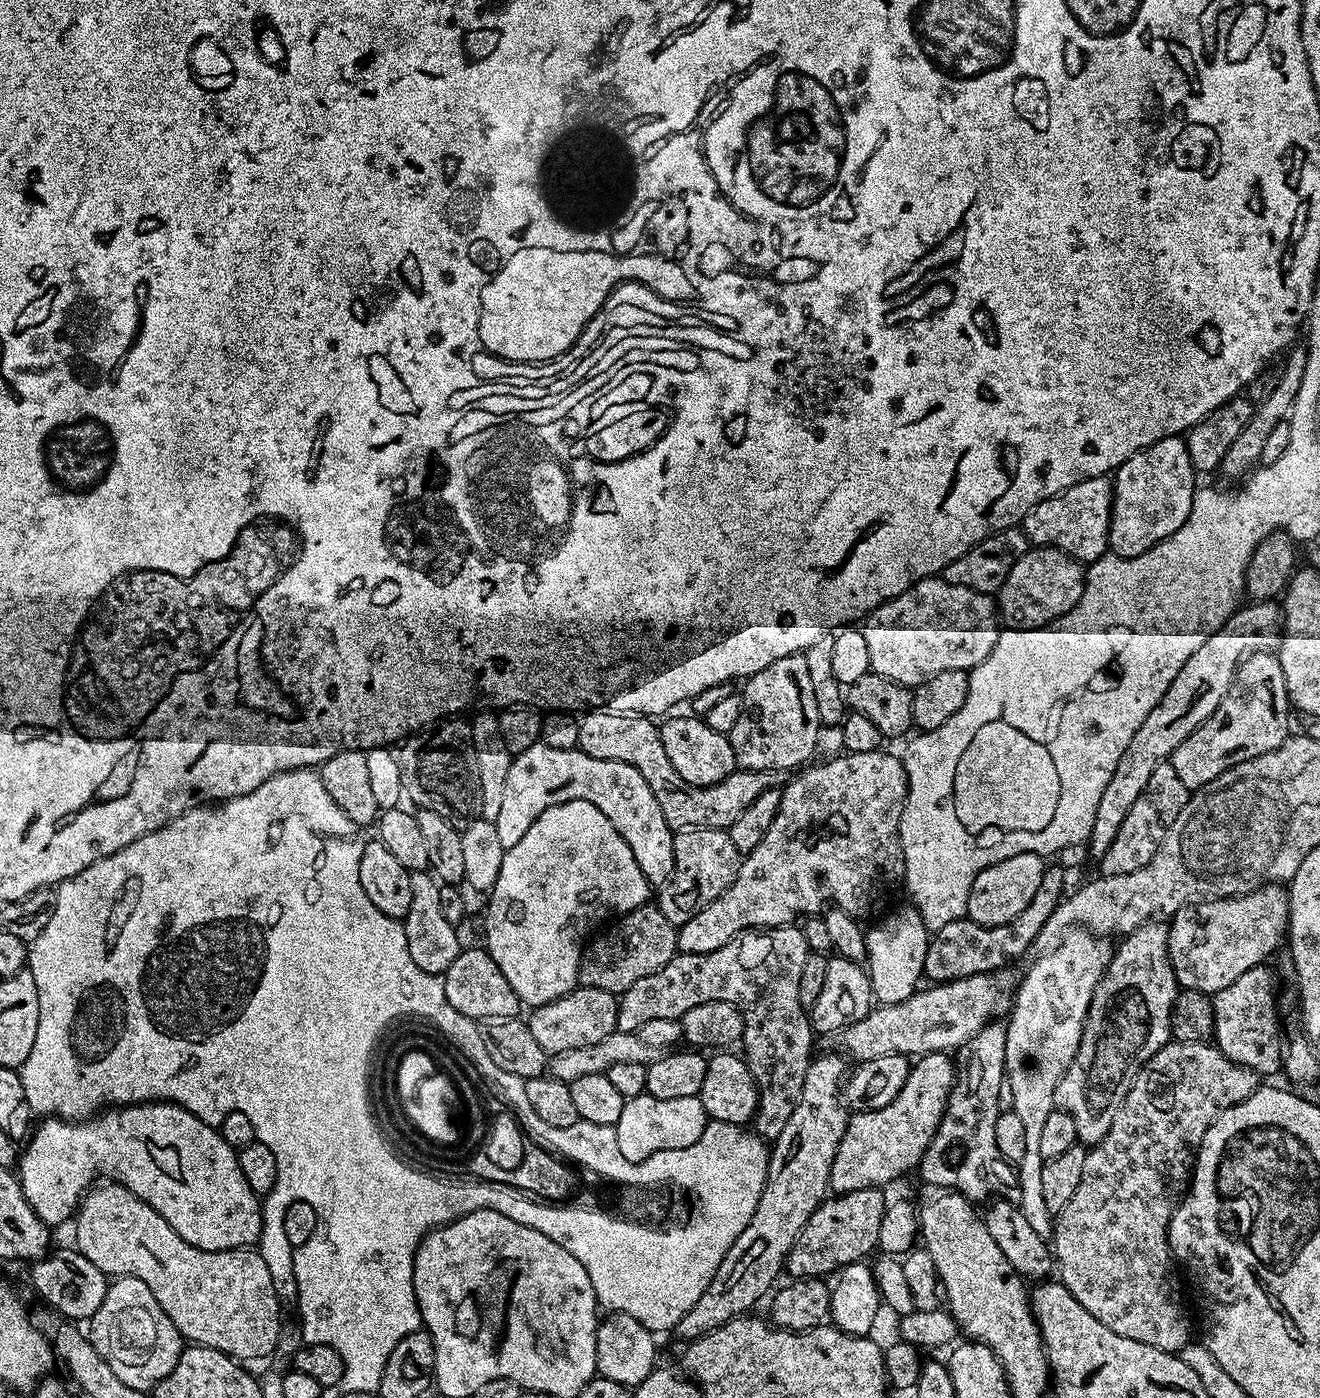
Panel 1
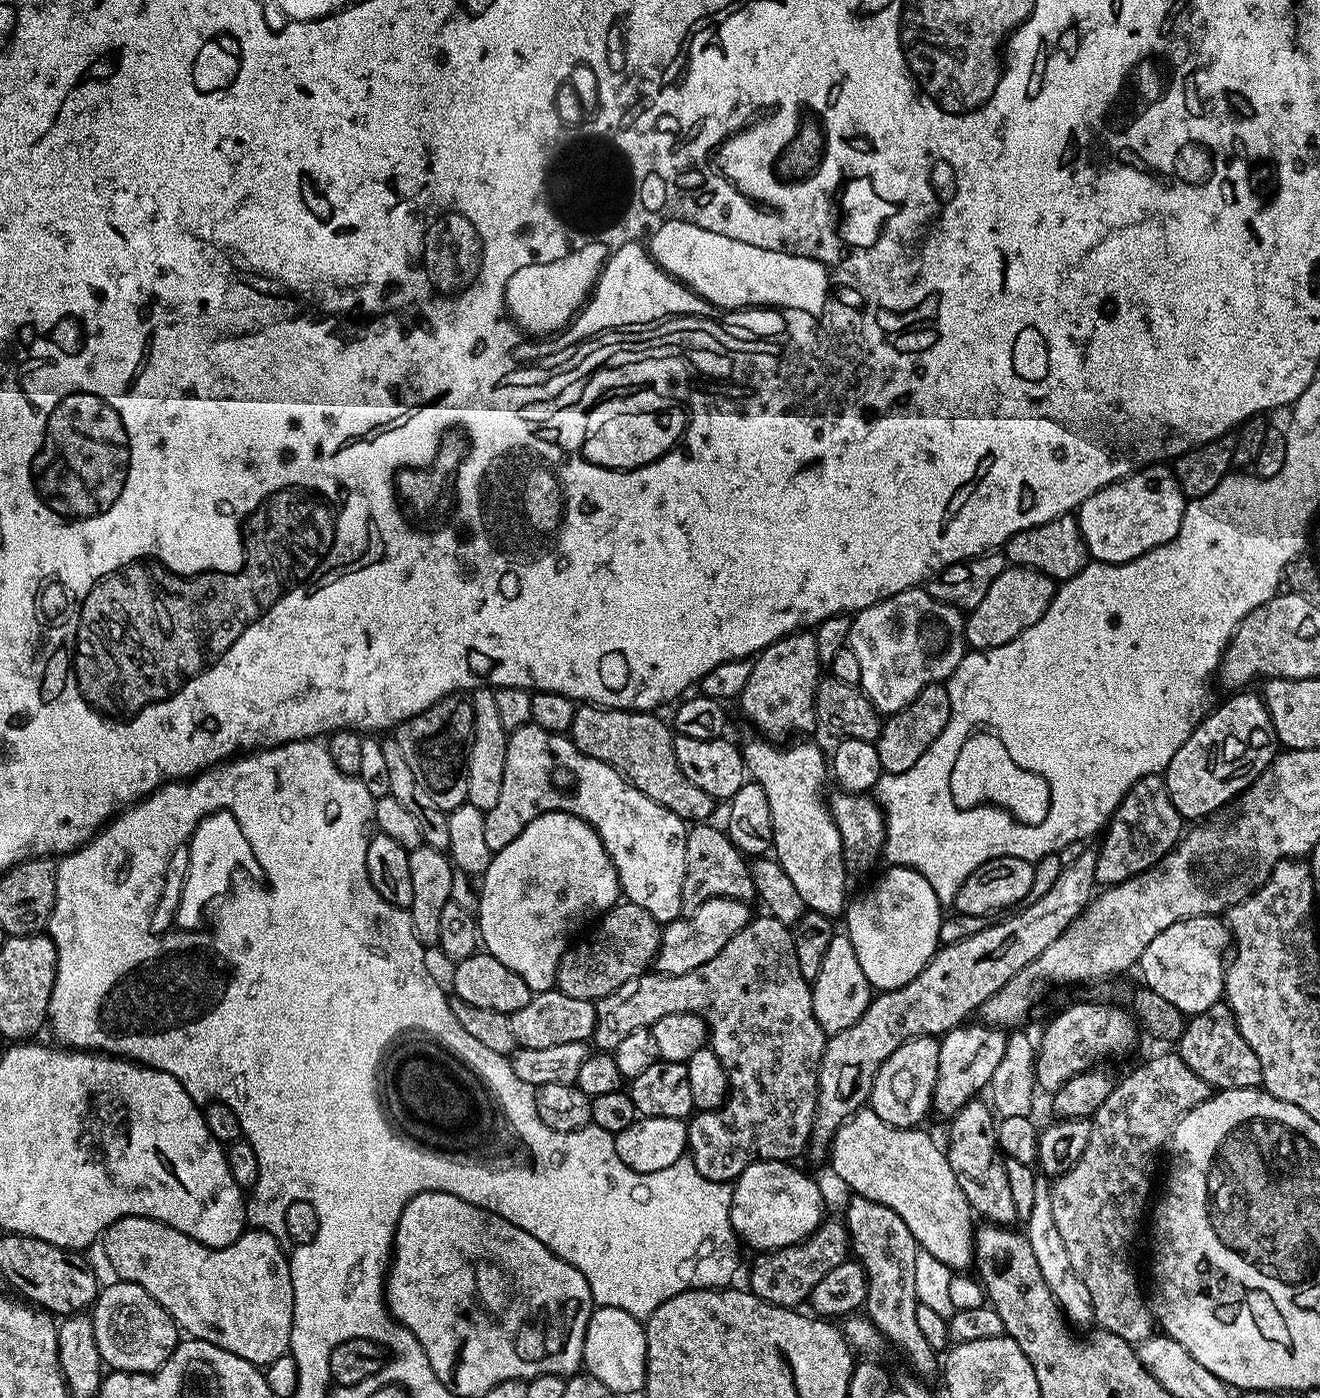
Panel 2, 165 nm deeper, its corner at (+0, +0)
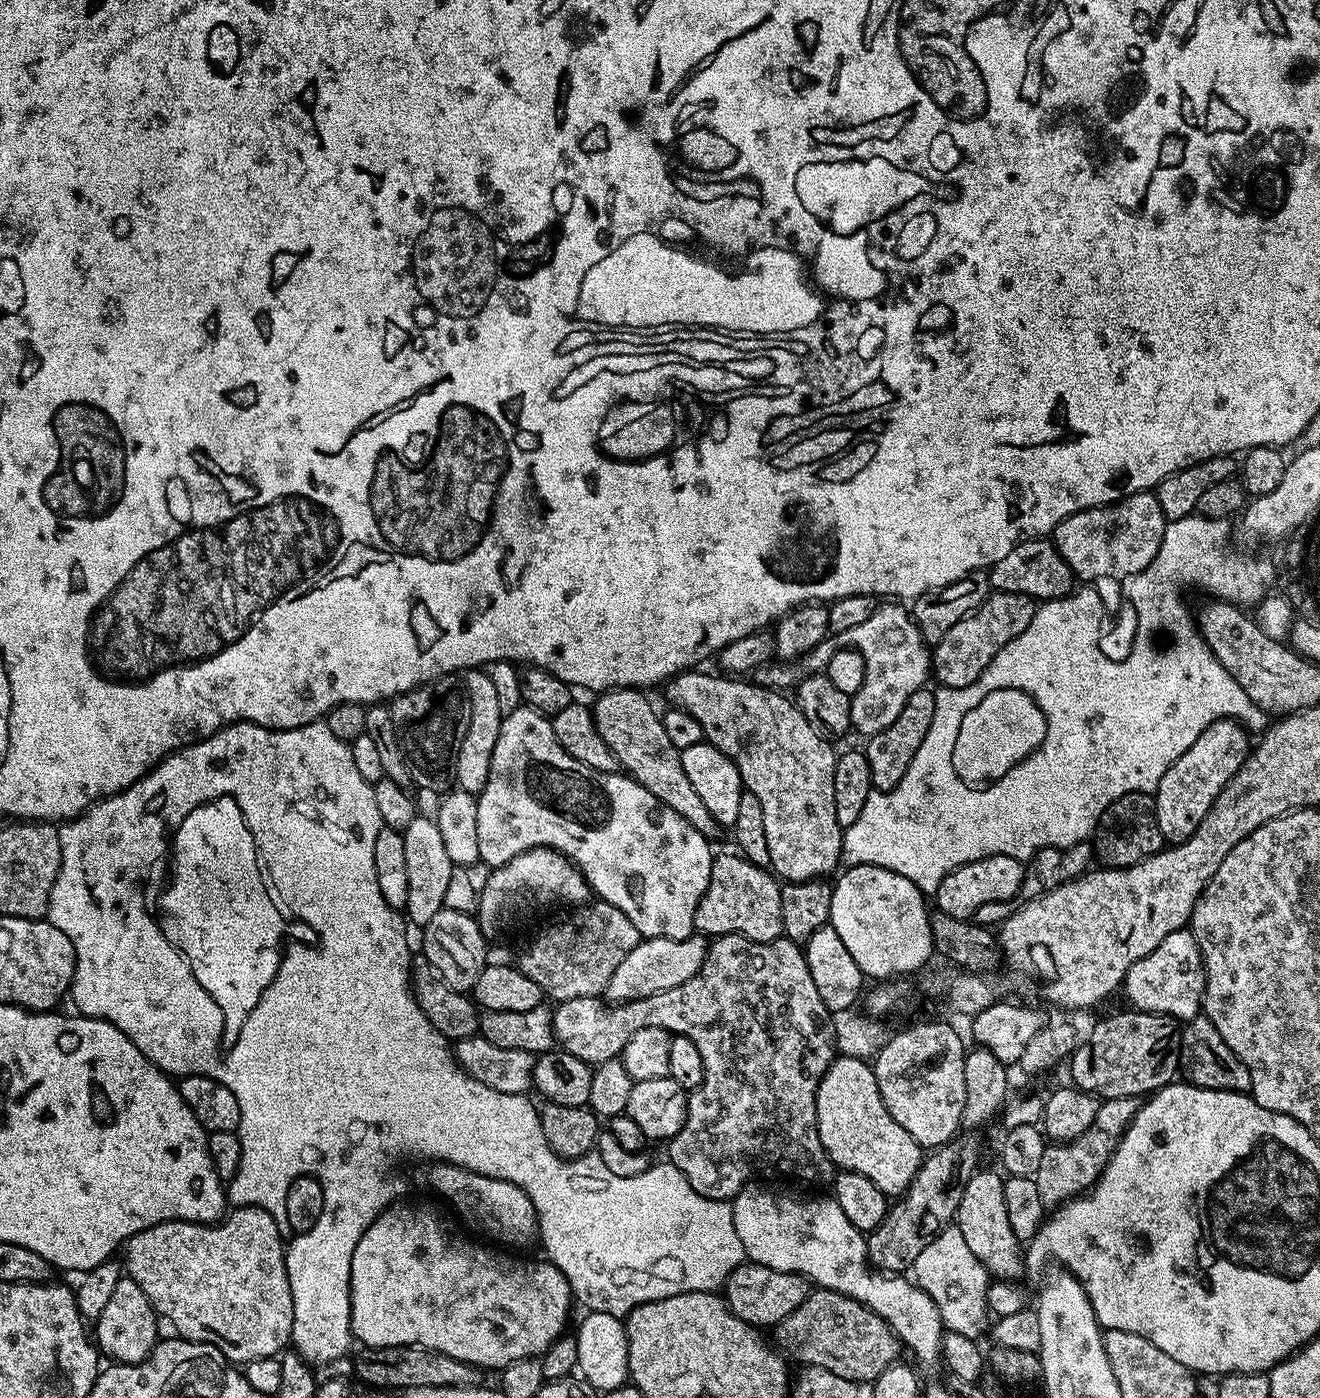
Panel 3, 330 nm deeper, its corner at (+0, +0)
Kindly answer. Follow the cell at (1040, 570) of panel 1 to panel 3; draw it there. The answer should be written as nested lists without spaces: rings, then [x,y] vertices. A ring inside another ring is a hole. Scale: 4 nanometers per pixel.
[[[993,591],[970,615],[954,622],[931,649],[931,675],[937,680],[935,683],[941,688],[970,686],[984,673],[986,666],[994,662],[998,650],[1002,650],[1006,642],[1014,642],[1014,638],[1030,626],[1037,607],[1037,601],[1031,596]]]

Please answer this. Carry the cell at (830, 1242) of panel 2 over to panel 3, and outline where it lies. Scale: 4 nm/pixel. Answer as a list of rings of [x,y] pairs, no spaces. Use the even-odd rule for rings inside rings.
[[[745,1262],[739,1264],[728,1275],[722,1296],[729,1310],[738,1318],[742,1318],[742,1322],[752,1324],[761,1330],[768,1330],[780,1324],[790,1314],[794,1314],[794,1310],[798,1310],[798,1306],[806,1302],[809,1291],[810,1281],[804,1276],[782,1270],[770,1270],[770,1266]]]

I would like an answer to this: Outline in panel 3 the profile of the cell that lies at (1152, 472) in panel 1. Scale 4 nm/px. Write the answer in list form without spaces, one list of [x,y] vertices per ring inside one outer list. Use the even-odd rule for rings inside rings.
[[[1155,491],[1136,492],[1117,500],[1115,504],[1104,504],[1101,508],[1087,508],[1067,516],[1050,536],[1058,554],[1070,566],[1073,577],[1084,582],[1096,582],[1101,578],[1131,578],[1140,575],[1158,554],[1162,546],[1165,526],[1162,506],[1158,506]]]

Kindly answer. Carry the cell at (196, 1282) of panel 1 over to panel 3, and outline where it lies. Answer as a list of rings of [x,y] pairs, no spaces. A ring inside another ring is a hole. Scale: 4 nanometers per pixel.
[[[237,1207],[215,1224],[167,1220],[130,1237],[126,1276],[142,1286],[153,1308],[180,1331],[177,1333],[183,1339],[214,1346],[229,1362],[279,1357],[289,1347],[294,1326],[294,1298],[284,1265],[284,1239],[274,1218],[261,1208]]]

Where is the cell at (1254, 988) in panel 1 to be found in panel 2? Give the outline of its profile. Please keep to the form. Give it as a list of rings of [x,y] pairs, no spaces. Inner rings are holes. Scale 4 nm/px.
[[[1227,1003],[1215,1004],[1210,1006],[1210,1010],[1202,1010],[1198,1015],[1191,1017],[1185,1023],[1184,1033],[1179,1038],[1178,1047],[1180,1047],[1178,1054],[1182,1058],[1182,1062],[1186,1062],[1186,1066],[1190,1066],[1190,1070],[1194,1070],[1194,1074],[1198,1074],[1198,1078],[1202,1078],[1213,1089],[1259,1088],[1264,1083],[1262,1062],[1258,1062],[1258,1054],[1254,1054],[1254,1050],[1250,1050],[1250,1042],[1246,1042],[1246,1038],[1242,1038],[1236,1025],[1236,1015],[1233,1014]]]

